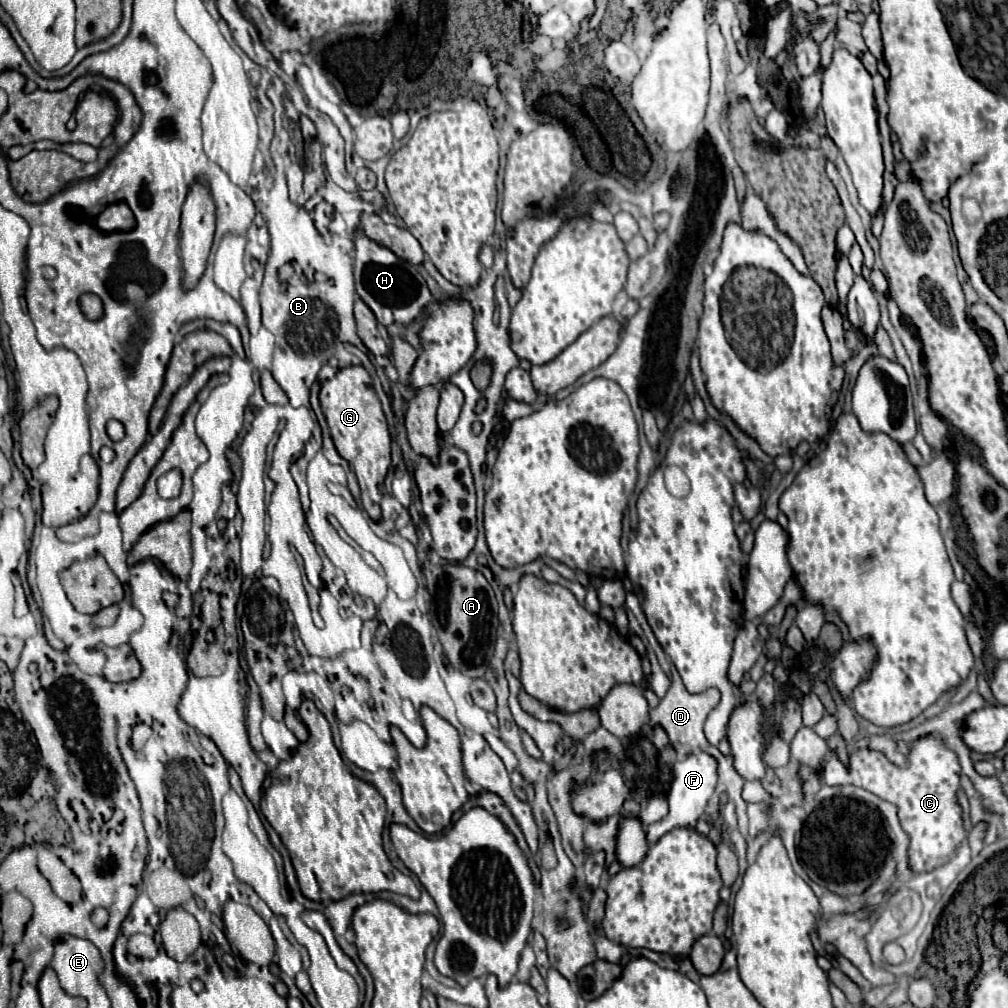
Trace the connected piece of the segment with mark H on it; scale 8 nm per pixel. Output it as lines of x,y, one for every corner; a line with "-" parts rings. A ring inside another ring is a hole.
355,229
355,285
359,297
373,309
379,323
385,327
393,325
411,325
427,307
431,307
433,297
425,283
425,277
413,263
403,263
393,251
387,247
379,247
373,239
363,235
363,229

